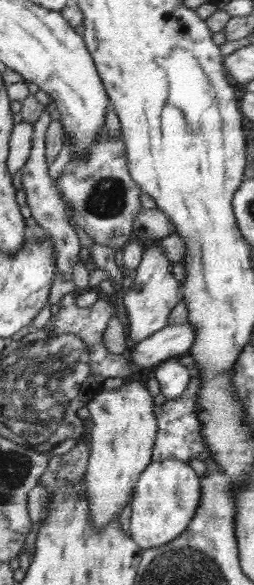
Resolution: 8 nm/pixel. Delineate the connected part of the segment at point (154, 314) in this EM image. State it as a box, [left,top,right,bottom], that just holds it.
[122,240,182,343]

